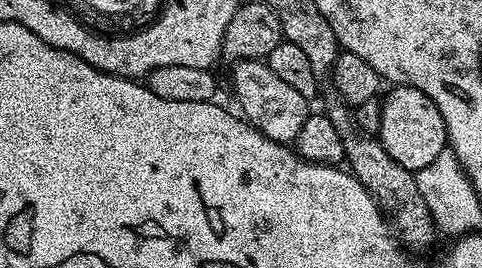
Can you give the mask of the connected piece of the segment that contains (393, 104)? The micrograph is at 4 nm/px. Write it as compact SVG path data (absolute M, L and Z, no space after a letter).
M400 85L392 88L386 99L380 100L381 105L381 129L379 138L383 149L391 153L391 158L399 161L403 169L416 173L419 169L429 167L439 153L447 150L447 136L445 134L445 122L435 109L435 101L427 97L414 87L403 87Z

